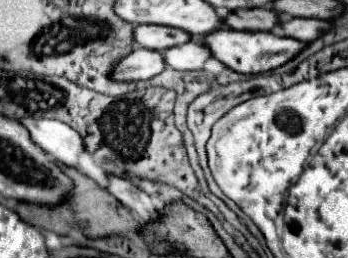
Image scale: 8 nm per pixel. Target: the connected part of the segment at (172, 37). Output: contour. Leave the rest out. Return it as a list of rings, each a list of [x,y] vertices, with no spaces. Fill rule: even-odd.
[[[137,25],[135,27],[135,41],[145,49],[165,51],[175,45],[183,45],[191,41],[191,35],[187,31],[179,31],[175,27],[163,27],[163,25]]]

